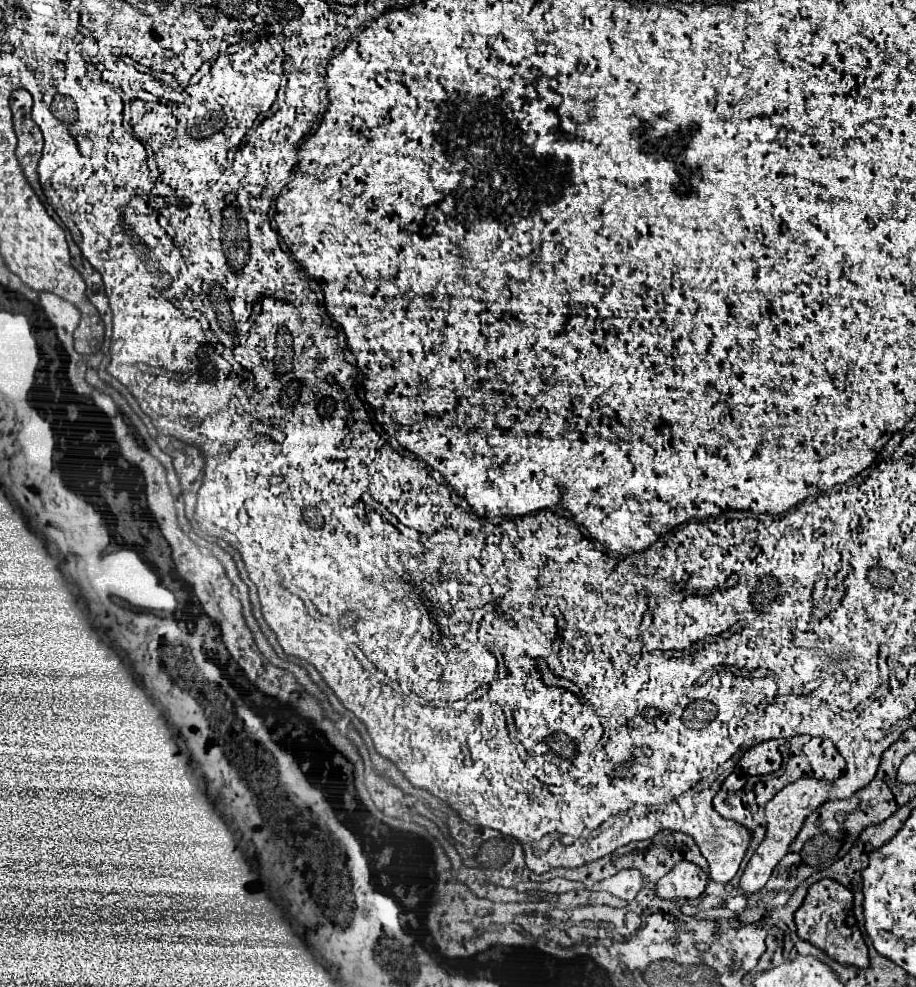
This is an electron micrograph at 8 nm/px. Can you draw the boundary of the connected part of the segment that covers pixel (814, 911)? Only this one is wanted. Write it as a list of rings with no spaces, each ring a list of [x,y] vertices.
[[[819,880],[809,888],[803,906],[795,912],[797,934],[801,940],[817,946],[839,964],[865,970],[869,966],[867,946],[855,924],[855,918],[851,916],[853,914],[851,908],[853,908],[853,894],[845,886],[841,886],[835,880]]]

